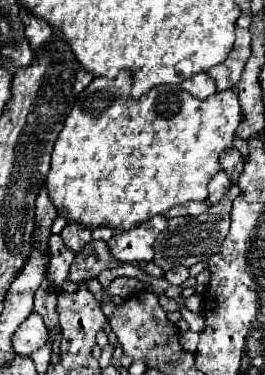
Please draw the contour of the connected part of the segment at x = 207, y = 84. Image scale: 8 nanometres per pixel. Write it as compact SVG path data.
M196 73L194 77L182 81L182 89L192 93L194 97L198 99L206 99L210 97L212 93L216 93L216 85L214 85L214 79L208 75L208 73Z

